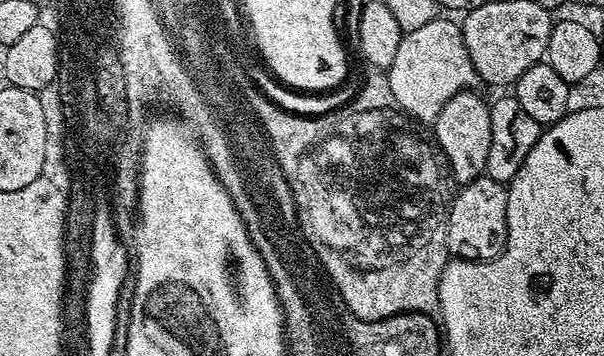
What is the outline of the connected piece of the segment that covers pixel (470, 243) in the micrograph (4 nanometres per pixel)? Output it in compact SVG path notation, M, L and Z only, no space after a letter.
M476 176L466 183L459 195L452 197L447 211L446 249L463 260L490 260L497 257L507 242L507 191L504 183L486 176Z

